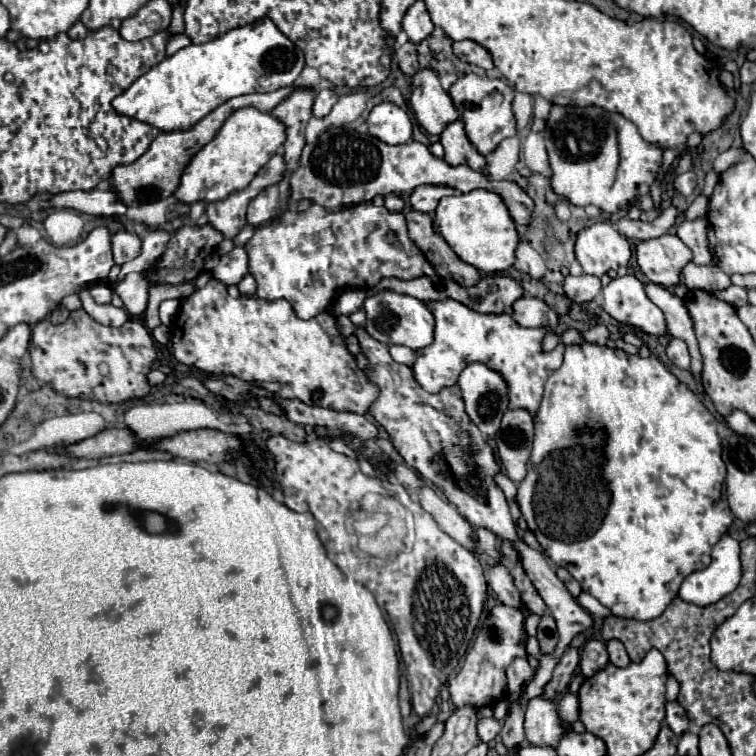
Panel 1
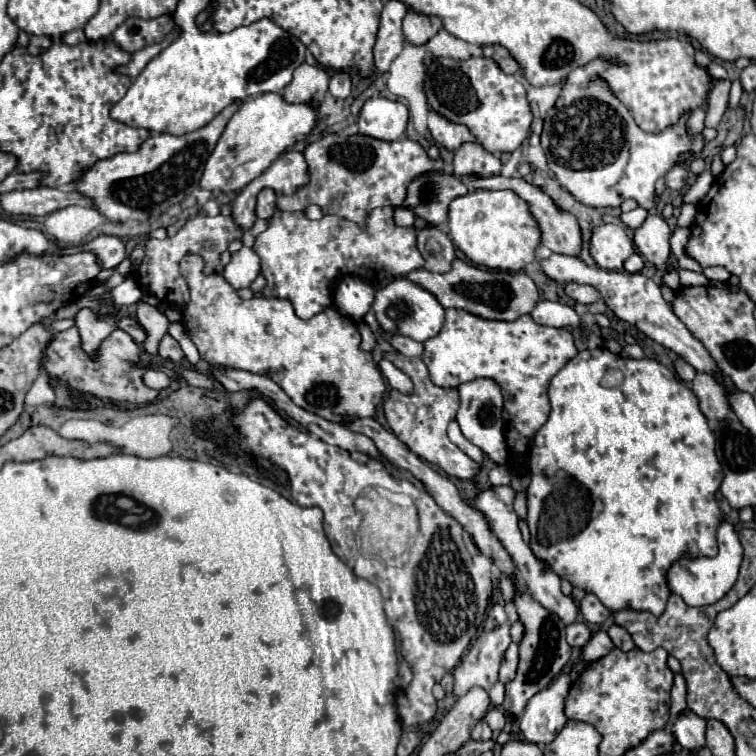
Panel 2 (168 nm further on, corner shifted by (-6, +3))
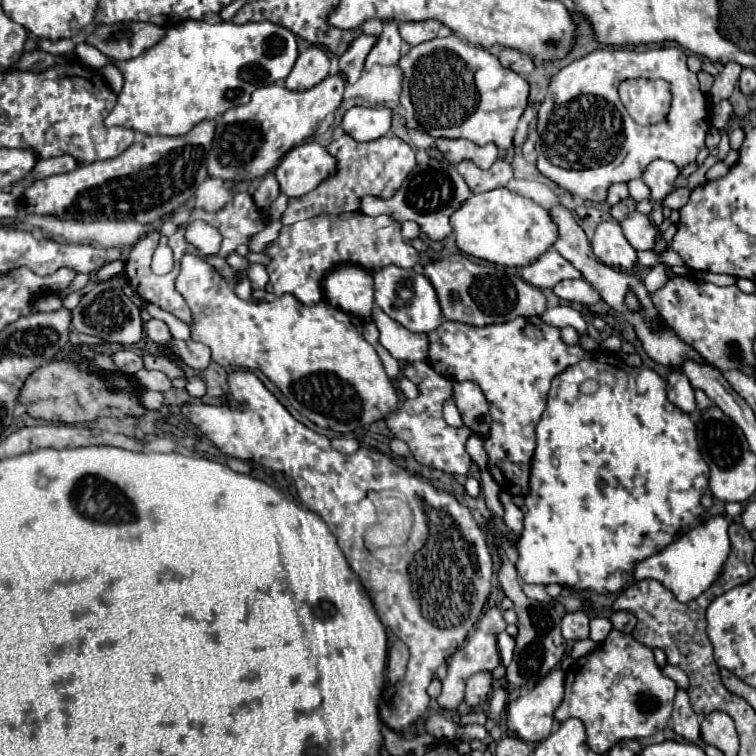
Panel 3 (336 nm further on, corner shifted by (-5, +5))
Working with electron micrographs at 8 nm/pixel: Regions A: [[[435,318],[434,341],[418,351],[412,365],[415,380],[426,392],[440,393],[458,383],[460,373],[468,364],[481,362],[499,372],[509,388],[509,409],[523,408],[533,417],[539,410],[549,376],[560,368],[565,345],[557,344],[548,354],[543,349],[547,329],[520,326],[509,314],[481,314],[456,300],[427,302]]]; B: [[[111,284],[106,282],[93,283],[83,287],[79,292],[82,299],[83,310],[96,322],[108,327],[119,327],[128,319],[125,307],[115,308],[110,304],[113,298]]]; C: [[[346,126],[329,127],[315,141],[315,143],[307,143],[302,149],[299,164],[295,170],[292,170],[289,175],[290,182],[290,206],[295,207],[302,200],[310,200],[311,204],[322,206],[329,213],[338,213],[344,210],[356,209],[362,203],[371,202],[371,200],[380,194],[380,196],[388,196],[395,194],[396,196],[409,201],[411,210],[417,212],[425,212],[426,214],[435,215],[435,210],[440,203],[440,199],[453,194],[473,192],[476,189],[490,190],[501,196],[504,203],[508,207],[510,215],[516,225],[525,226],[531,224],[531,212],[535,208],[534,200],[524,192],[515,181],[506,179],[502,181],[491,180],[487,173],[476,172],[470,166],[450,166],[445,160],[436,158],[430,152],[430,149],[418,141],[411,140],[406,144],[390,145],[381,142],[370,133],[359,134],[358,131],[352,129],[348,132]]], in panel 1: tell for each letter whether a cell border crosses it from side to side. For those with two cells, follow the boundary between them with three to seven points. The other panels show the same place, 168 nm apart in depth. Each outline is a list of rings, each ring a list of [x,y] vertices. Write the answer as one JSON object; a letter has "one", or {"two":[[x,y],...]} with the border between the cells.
{"A":"one","B":{"two":[[89,286],[88,293],[97,303],[109,304]]},"C":{"two":[[457,191],[449,185],[422,184],[418,185],[410,193],[408,200]]}}

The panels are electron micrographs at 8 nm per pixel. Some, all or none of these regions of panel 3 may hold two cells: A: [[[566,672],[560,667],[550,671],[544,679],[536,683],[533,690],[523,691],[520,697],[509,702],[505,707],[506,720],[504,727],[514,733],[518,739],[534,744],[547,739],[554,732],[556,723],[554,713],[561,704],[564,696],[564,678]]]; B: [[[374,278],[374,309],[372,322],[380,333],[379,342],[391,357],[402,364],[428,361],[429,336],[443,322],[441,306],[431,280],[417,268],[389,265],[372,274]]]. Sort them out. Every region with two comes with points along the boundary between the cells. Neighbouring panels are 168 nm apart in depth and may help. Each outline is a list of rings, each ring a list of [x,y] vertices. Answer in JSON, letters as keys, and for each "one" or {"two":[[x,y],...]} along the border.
{"A":"one","B":{"two":[[375,305],[378,305],[396,322],[400,322],[408,330],[425,332],[427,334]]}}

